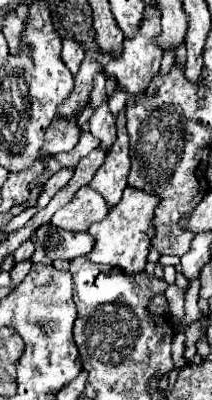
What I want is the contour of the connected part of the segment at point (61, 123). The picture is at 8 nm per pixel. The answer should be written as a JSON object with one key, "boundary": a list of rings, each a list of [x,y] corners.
{"boundary":[[[54,120],[44,136],[42,154],[60,154],[68,152],[78,144],[80,128],[76,120]]]}

